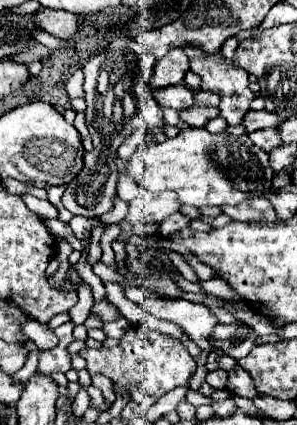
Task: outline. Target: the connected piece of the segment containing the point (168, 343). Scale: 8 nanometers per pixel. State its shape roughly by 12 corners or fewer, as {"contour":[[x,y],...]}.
{"contour":[[131,326],[113,348],[83,348],[87,372],[153,398],[193,374],[185,344]]}

